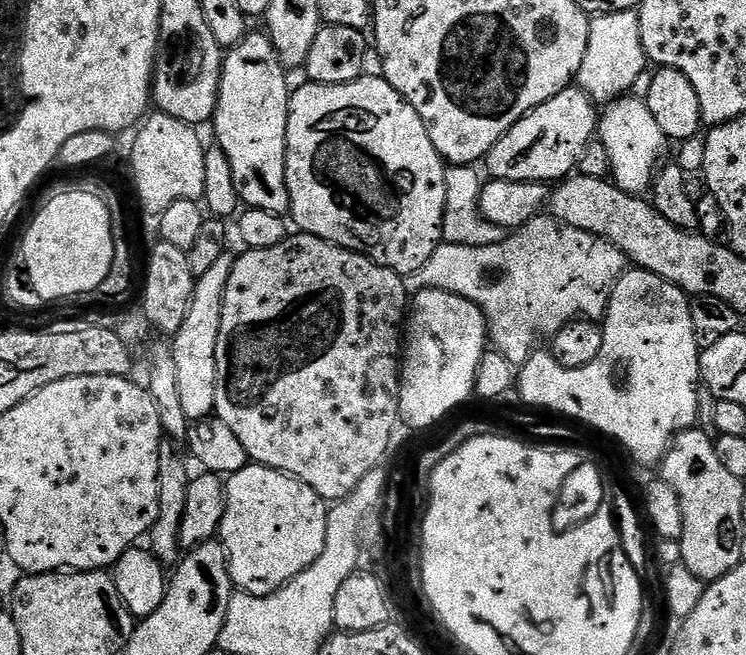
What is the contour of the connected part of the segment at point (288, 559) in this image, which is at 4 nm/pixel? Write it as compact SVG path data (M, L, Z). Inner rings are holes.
M250 462L242 470L238 470L232 476L227 477L224 486L224 513L222 514L218 539L223 544L228 555L228 569L230 570L230 578L232 579L233 585L241 592L249 592L251 596L265 596L266 594L274 594L274 590L286 586L286 582L290 582L290 578L302 574L302 570L309 568L318 558L318 554L322 554L322 546L326 546L328 510L329 505L310 486L306 486L301 480L295 480L295 478L288 476L284 472L267 468L265 464Z

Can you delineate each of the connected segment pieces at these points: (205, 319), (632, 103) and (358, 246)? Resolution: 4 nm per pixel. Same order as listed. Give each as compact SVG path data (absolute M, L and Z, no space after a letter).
M231 251L222 254L213 268L196 277L194 294L182 326L174 334L176 341L170 347L174 354L174 366L178 370L178 394L182 401L182 411L188 421L201 420L216 411L214 386L218 382L218 330L222 330L222 306L226 282L236 265L236 256Z
M625 94L619 100L612 101L599 113L598 138L606 146L606 154L610 154L610 176L614 183L623 192L647 193L661 163L660 155L663 154L664 147L669 147L670 144L662 126L658 126L658 118L650 114L647 103L637 100L631 94Z
M359 76L354 82L345 84L314 84L304 82L300 89L291 93L288 101L288 121L286 122L286 190L290 194L288 212L291 223L297 224L299 231L306 236L317 236L323 240L329 240L339 248L349 248L351 252L361 252L368 256L375 264L383 268L389 268L391 272L397 272L405 278L413 276L426 261L430 254L438 250L444 235L442 234L442 218L446 210L446 161L434 150L434 142L430 142L430 134L418 118L418 110L402 98L390 82L386 82L383 76Z

